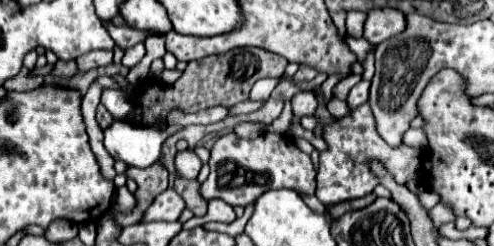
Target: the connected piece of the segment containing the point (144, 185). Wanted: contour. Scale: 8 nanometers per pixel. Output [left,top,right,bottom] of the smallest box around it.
[112,161,168,227]

